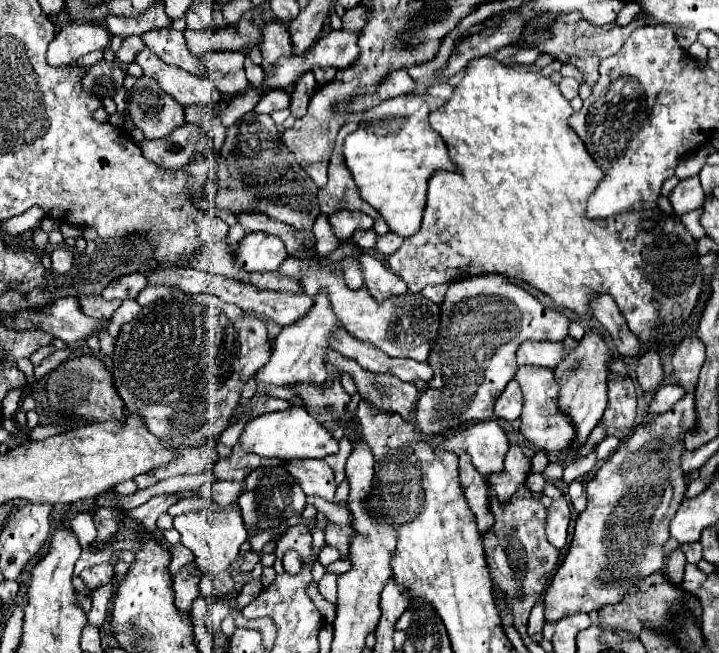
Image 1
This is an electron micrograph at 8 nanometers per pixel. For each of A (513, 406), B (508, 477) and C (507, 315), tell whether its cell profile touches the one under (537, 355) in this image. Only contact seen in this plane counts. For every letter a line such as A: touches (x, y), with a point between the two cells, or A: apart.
A: apart
B: apart
C: touches (532, 339)

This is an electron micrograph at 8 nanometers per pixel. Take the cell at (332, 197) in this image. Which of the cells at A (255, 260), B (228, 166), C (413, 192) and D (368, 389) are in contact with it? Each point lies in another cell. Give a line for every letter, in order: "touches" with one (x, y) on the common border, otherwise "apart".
A: apart
B: touches (318, 202)
C: touches (351, 171)
D: apart

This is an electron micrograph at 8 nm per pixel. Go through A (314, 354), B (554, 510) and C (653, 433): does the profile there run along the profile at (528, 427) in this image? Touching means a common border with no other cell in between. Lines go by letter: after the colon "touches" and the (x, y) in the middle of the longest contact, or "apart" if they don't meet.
A: apart
B: apart
C: apart

